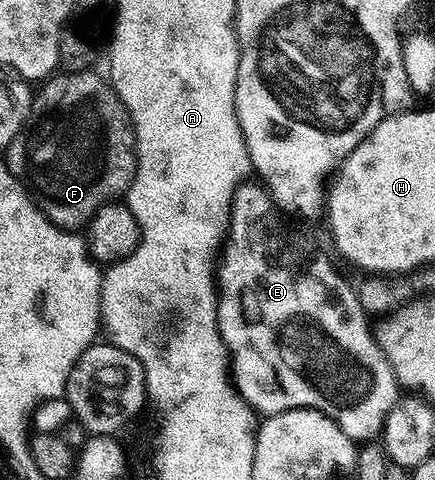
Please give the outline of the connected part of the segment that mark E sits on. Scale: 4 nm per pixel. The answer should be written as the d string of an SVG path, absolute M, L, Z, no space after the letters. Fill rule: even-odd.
M244 181L238 186L237 189L234 190L234 200L232 201L232 205L230 206L230 225L226 233L226 237L224 240L224 246L220 251L220 258L216 263L216 290L218 292L218 328L220 329L220 333L222 334L222 340L224 341L224 345L230 350L230 374L232 376L232 382L235 387L238 388L238 394L242 396L242 400L248 404L249 407L253 409L259 416L269 417L275 415L276 413L284 413L285 411L291 411L292 409L316 409L320 413L324 413L328 417L332 417L332 421L336 421L336 425L340 425L340 429L344 429L344 433L348 433L348 437L355 441L370 441L375 437L381 436L382 427L386 423L386 418L388 417L388 413L392 409L392 405L397 399L400 398L400 384L398 378L394 375L394 370L392 369L392 365L389 360L386 359L384 353L380 349L380 345L378 344L378 340L375 339L374 333L372 330L371 320L368 318L366 311L360 305L360 301L358 300L357 290L352 286L350 287L350 283L345 279L344 276L341 275L340 272L337 271L336 268L330 264L330 259L325 255L324 252L321 251L320 248L317 247L316 244L313 243L312 240L309 239L308 236L305 235L302 231L297 231L294 227L289 227L286 224L287 216L283 214L280 210L277 203L275 203L273 196L270 195L270 192L266 189L265 186L261 182L253 181L254 183L250 183L251 181Z

